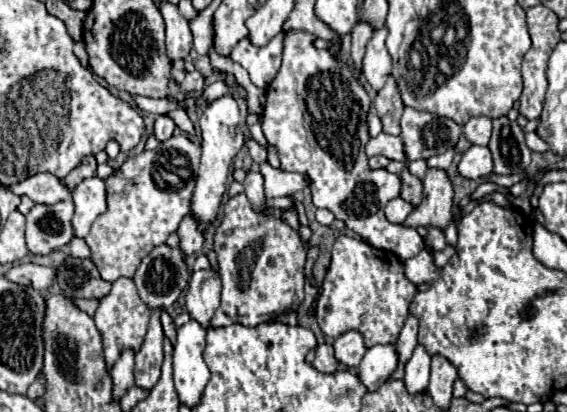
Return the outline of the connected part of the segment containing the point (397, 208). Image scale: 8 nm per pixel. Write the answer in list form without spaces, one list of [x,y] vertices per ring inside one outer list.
[[[394,198],[392,202],[388,202],[384,212],[386,212],[386,218],[390,222],[398,222],[400,224],[400,222],[404,222],[408,218],[410,212],[414,212],[414,204],[410,204],[410,202],[402,200],[402,198]]]

